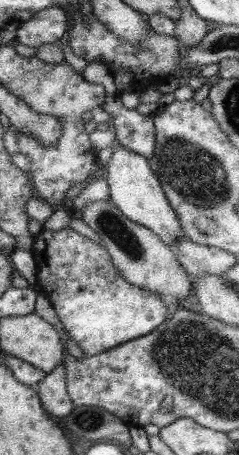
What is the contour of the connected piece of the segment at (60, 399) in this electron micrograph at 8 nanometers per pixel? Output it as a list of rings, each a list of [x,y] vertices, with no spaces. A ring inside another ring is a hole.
[[[62,361],[36,385],[42,407],[51,416],[64,417],[74,409],[74,404],[67,392],[65,371],[66,367]]]

